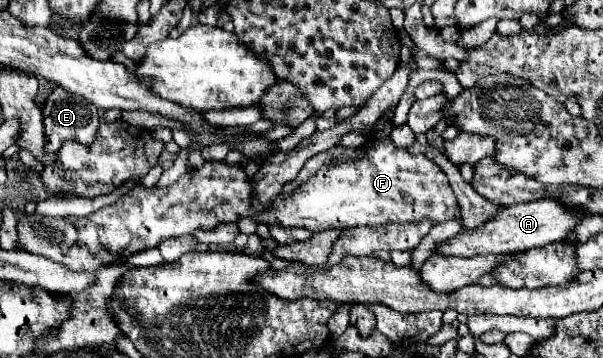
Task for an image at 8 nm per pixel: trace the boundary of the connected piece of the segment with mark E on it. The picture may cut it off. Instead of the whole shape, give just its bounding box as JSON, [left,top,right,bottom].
[43,88,101,152]

